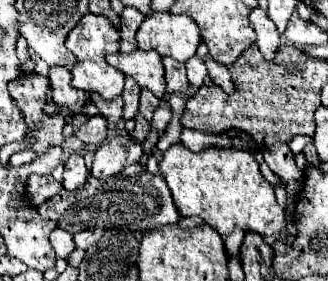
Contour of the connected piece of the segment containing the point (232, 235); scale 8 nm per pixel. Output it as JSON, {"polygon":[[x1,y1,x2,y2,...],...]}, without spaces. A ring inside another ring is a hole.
{"polygon":[[172,144,164,158,160,160,160,174,168,182,168,188,172,192,174,204,182,216,200,216,206,224,210,224,224,240,226,254,230,258,236,258,240,254,240,246,246,232,256,232,260,236,272,236,274,240,286,240,286,216,284,208,278,206,274,198,272,184,262,176,258,162,248,150,220,150,220,148,206,148,202,152,190,152,182,144]]}

